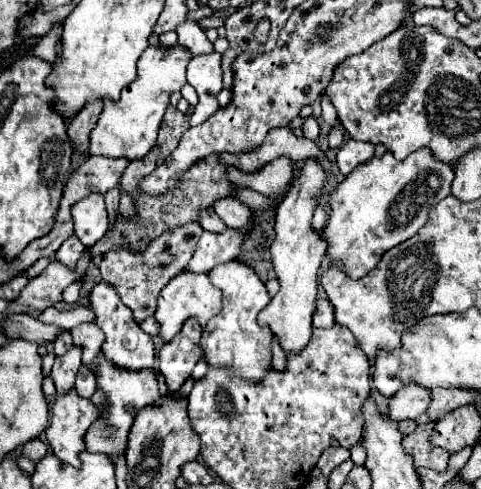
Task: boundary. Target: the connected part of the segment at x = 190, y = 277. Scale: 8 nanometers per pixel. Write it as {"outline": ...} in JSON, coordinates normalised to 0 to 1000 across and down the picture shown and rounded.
{"outline":[[[378,556],[370,564],[362,564],[333,597],[328,605],[328,630],[320,638],[320,654],[333,663],[333,691],[337,699],[353,699],[383,667],[383,658],[391,650],[407,650],[416,658],[416,667],[424,671],[428,654],[437,654],[437,646],[445,638],[453,638],[457,622],[457,593],[441,585],[437,569],[428,560],[391,560],[391,556]]]}

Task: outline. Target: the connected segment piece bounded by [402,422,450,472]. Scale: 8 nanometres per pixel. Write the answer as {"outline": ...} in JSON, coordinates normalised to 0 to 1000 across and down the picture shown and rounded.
{"outline":[[[894,863],[881,871],[869,871],[852,892],[840,892],[836,912],[861,937],[865,957],[898,957],[906,965],[919,965],[931,953],[936,928],[927,920],[894,908],[898,879],[902,879],[902,867],[894,867]]]}

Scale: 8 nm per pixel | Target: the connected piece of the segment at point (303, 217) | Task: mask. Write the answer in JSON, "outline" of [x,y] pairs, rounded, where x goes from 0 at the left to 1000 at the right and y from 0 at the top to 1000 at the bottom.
{"outline":[[[636,327],[628,360],[603,380],[574,434],[574,487],[561,503],[561,519],[582,573],[582,597],[536,642],[536,663],[565,675],[595,724],[624,720],[649,683],[649,642],[657,630],[657,560],[678,519],[678,499],[669,499],[674,491],[665,474],[653,474],[644,466],[644,450],[661,421],[661,401],[674,384],[674,368],[678,360],[665,335],[657,327]]]}

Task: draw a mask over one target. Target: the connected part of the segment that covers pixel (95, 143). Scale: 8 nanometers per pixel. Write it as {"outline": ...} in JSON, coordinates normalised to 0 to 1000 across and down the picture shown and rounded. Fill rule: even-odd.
{"outline":[[[308,94],[287,123],[287,155],[249,188],[249,204],[220,204],[208,245],[187,274],[187,315],[225,323],[299,323],[328,278],[337,237],[353,213],[353,192],[387,172],[387,135],[395,127],[391,102],[362,94],[349,106],[328,94]]]}

